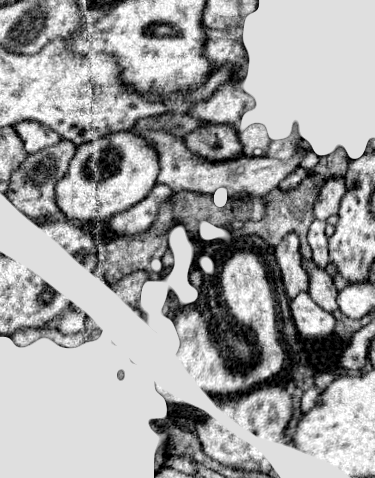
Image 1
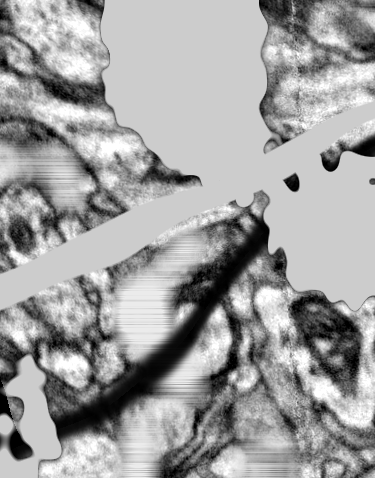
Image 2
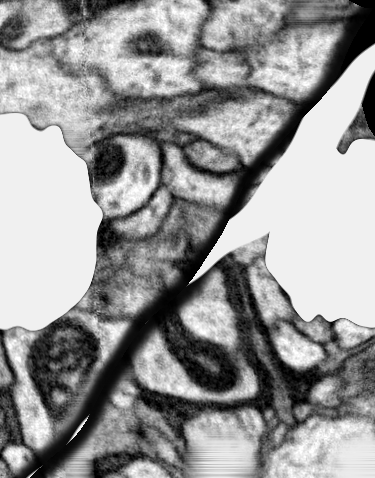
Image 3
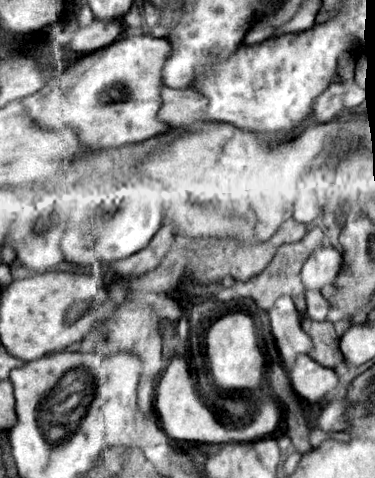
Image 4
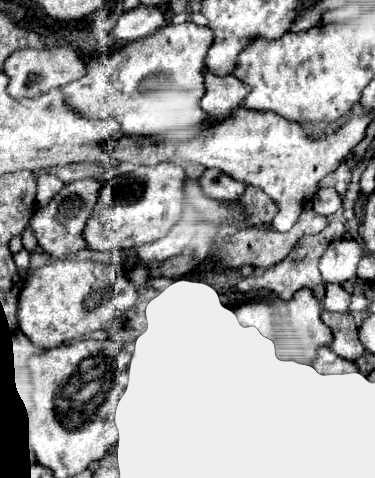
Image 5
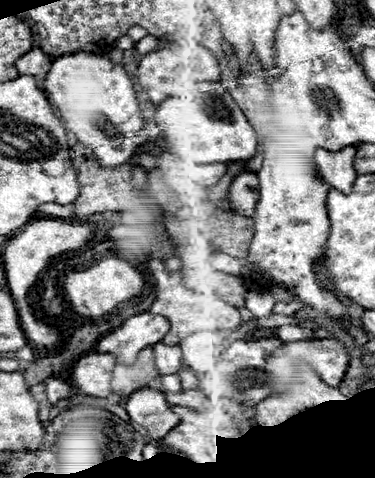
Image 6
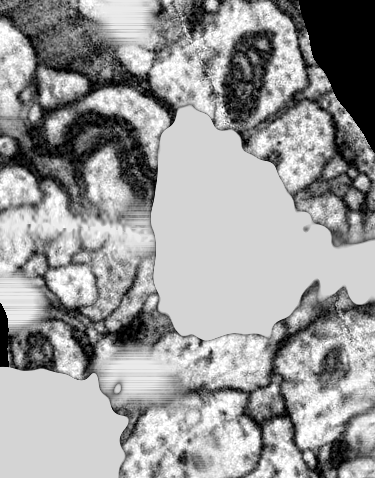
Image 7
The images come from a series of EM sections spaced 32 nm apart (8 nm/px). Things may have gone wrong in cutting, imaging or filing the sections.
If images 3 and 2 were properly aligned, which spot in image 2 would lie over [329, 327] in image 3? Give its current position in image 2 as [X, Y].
[93, 367]

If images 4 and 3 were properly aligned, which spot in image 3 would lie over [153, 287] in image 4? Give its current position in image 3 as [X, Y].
[157, 252]

